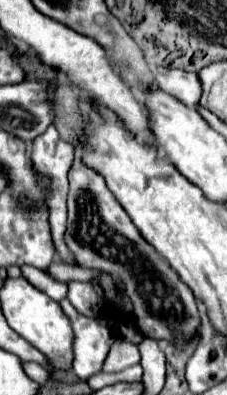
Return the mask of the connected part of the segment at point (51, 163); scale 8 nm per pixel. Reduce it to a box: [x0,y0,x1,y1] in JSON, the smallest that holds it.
[31,126,75,264]

